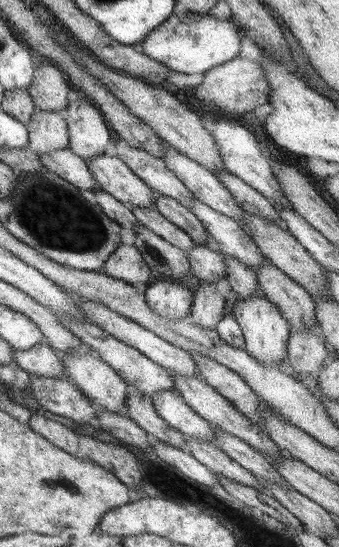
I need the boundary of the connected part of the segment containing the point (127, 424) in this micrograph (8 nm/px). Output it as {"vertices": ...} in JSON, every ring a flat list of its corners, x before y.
{"vertices":[[103,410,98,412,97,420,105,432,111,432,113,436,123,440,125,444,131,444,140,449,150,446,148,435,134,420,128,417,125,412,115,413]]}

